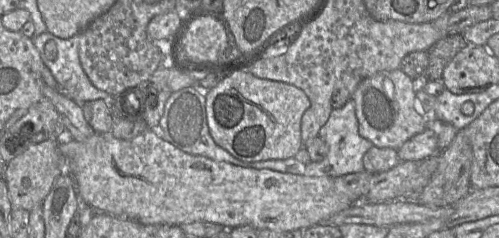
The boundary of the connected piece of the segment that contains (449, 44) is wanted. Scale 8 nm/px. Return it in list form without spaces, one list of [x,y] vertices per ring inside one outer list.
[[[461,33],[447,35],[431,46],[428,53],[428,66],[423,73],[423,81],[442,80],[446,64],[468,45]]]

